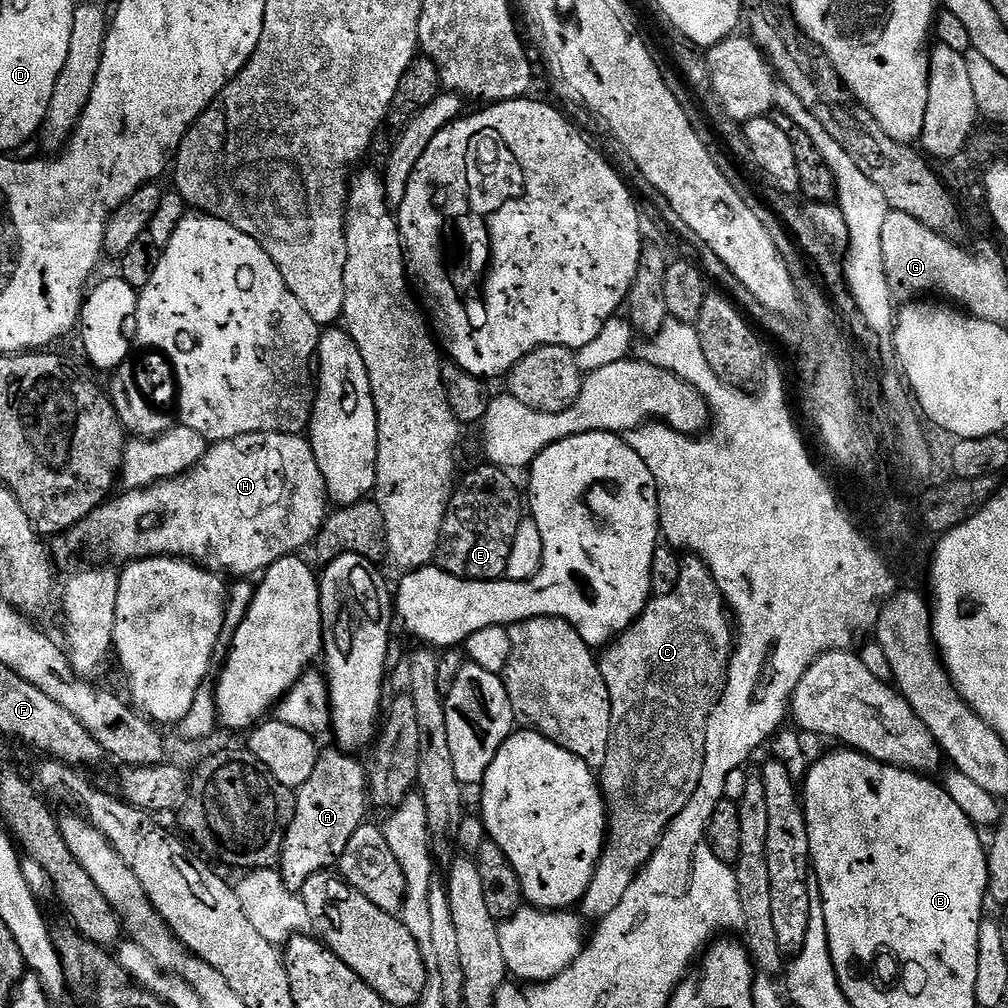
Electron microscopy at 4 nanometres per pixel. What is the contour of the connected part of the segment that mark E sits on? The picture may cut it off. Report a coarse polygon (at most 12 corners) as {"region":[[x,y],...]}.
{"region":[[503,468],[455,485],[435,563],[499,580],[522,519]]}

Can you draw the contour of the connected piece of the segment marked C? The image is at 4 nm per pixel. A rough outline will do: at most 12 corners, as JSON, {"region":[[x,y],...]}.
{"region":[[703,562],[599,653],[604,852],[622,902],[702,778],[734,628]]}

